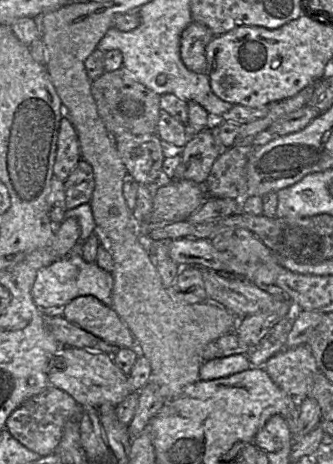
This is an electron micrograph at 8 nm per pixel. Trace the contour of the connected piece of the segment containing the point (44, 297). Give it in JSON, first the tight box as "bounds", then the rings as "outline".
{"bounds":[31,254,112,312],"outline":[[[69,254],[36,275],[31,294],[34,303],[45,312],[60,312],[72,300],[81,296],[94,296],[105,305],[112,305],[112,273],[103,270],[96,262],[86,262],[80,254]]]}

